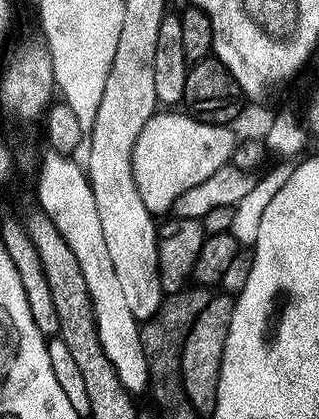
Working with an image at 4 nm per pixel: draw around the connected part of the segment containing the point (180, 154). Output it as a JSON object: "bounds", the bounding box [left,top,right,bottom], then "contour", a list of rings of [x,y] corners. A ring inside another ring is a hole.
{"bounds":[133,111,237,215],"contour":[[[159,111],[141,127],[133,149],[133,179],[141,191],[141,203],[152,215],[160,215],[172,208],[178,197],[197,179],[213,175],[218,169],[227,168],[237,137],[226,125],[210,125],[180,111]]]}

